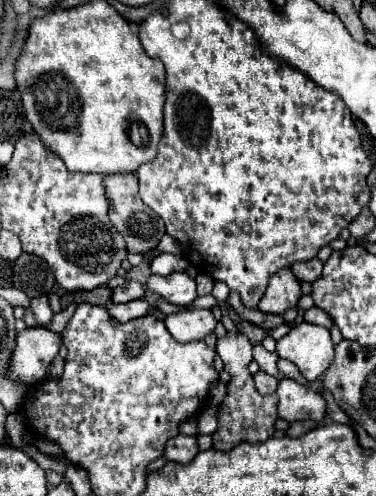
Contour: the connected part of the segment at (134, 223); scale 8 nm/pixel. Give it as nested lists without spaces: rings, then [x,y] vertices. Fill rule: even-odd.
[[[110,174],[110,176],[104,176],[104,190],[106,190],[108,206],[110,206],[108,216],[110,216],[112,224],[116,226],[116,230],[124,236],[128,252],[144,254],[144,252],[156,248],[162,234],[166,232],[164,222],[160,220],[160,216],[156,216],[156,212],[152,212],[152,208],[148,208],[140,200],[136,174]]]

